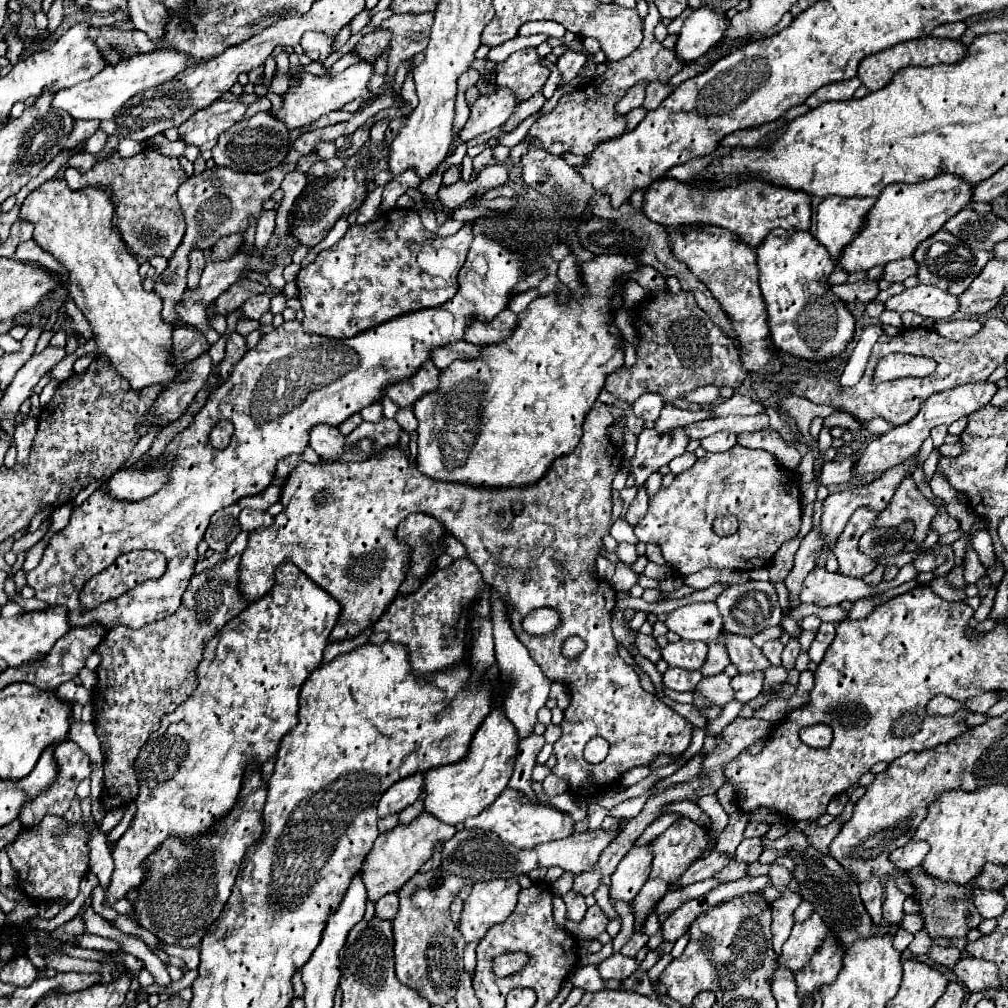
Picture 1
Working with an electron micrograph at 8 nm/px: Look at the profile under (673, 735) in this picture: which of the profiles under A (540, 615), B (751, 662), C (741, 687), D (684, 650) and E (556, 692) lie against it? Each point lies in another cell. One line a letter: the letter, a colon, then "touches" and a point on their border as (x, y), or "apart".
A: touches (545, 634)
B: apart
C: apart
D: apart
E: touches (568, 692)

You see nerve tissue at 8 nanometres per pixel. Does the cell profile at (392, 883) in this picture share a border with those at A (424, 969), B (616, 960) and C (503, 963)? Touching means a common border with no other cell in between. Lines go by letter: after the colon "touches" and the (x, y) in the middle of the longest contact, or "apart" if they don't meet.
A: touches (407, 880)
B: apart
C: apart

